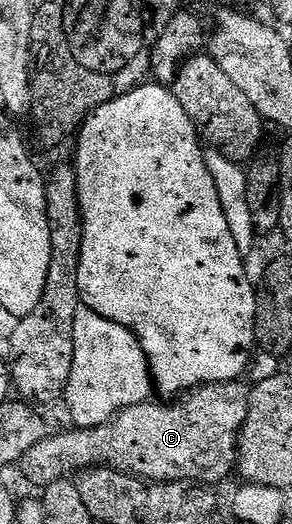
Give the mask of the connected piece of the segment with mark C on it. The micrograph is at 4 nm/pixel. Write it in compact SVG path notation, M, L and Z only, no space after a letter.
M237 379L234 381L215 381L213 385L201 385L181 396L179 399L149 399L138 403L136 406L128 406L119 413L114 414L108 421L98 426L90 426L88 428L69 427L65 433L54 432L42 438L38 443L34 443L26 453L20 457L18 461L18 468L24 472L24 477L32 485L43 487L61 480L65 476L64 469L72 469L71 471L79 471L82 469L89 469L92 466L108 466L111 469L123 470L127 474L141 478L148 483L153 482L191 482L203 483L205 486L215 486L215 481L224 481L238 465L238 438L240 436L240 429L246 423L246 415L248 414L248 394L250 392L249 386L243 380Z

